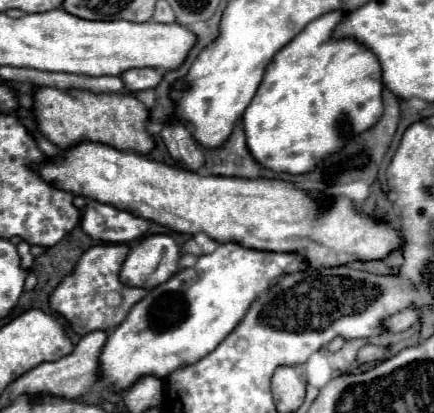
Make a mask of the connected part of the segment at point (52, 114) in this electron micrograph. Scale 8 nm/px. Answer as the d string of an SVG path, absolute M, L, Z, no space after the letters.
M41 87L35 97L35 115L39 131L59 149L71 149L79 143L103 143L119 151L133 151L147 155L155 147L153 135L147 131L149 109L135 95L109 95L91 91L61 91Z

